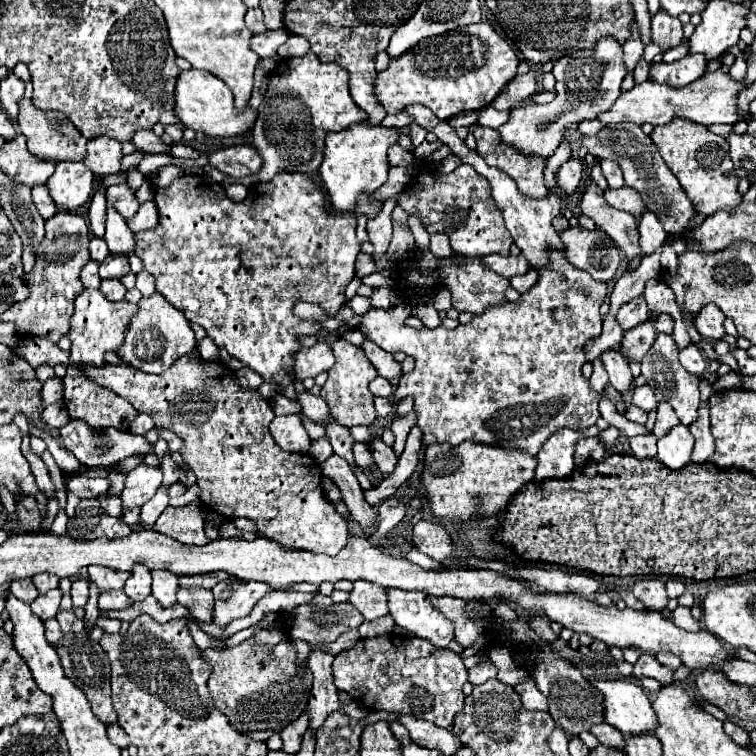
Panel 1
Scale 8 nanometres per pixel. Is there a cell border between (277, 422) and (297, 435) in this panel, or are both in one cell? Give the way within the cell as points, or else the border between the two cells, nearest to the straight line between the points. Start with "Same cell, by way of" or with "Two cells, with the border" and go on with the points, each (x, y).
Same cell, by way of (289, 427)

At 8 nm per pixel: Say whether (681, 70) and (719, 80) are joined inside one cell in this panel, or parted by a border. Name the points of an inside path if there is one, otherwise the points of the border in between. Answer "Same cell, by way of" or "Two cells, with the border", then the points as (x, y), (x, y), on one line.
Two cells, with the border (648, 79), (651, 82), (680, 88), (695, 82), (695, 80), (698, 80), (706, 73)

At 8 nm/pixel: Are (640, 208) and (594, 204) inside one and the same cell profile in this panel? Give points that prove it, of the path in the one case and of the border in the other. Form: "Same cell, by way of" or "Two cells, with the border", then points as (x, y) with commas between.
Two cells, with the border (604, 191), (604, 199), (609, 206), (628, 212), (638, 219)

